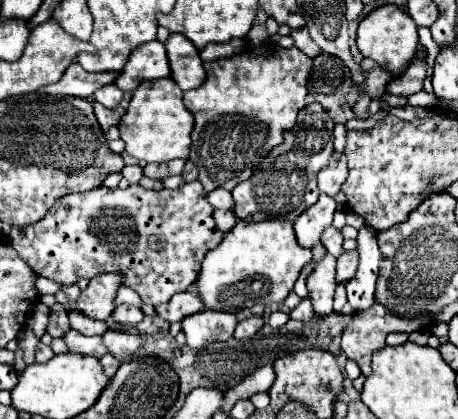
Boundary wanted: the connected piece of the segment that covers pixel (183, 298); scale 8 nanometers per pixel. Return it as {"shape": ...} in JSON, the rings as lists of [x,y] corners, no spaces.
{"shape":[[[189,291],[185,293],[179,293],[171,299],[171,303],[165,303],[163,307],[157,307],[157,313],[161,319],[169,321],[169,323],[175,323],[175,321],[183,321],[185,317],[189,315],[195,315],[195,313],[201,313],[205,311],[205,305],[201,301],[199,295],[193,295]]]}

